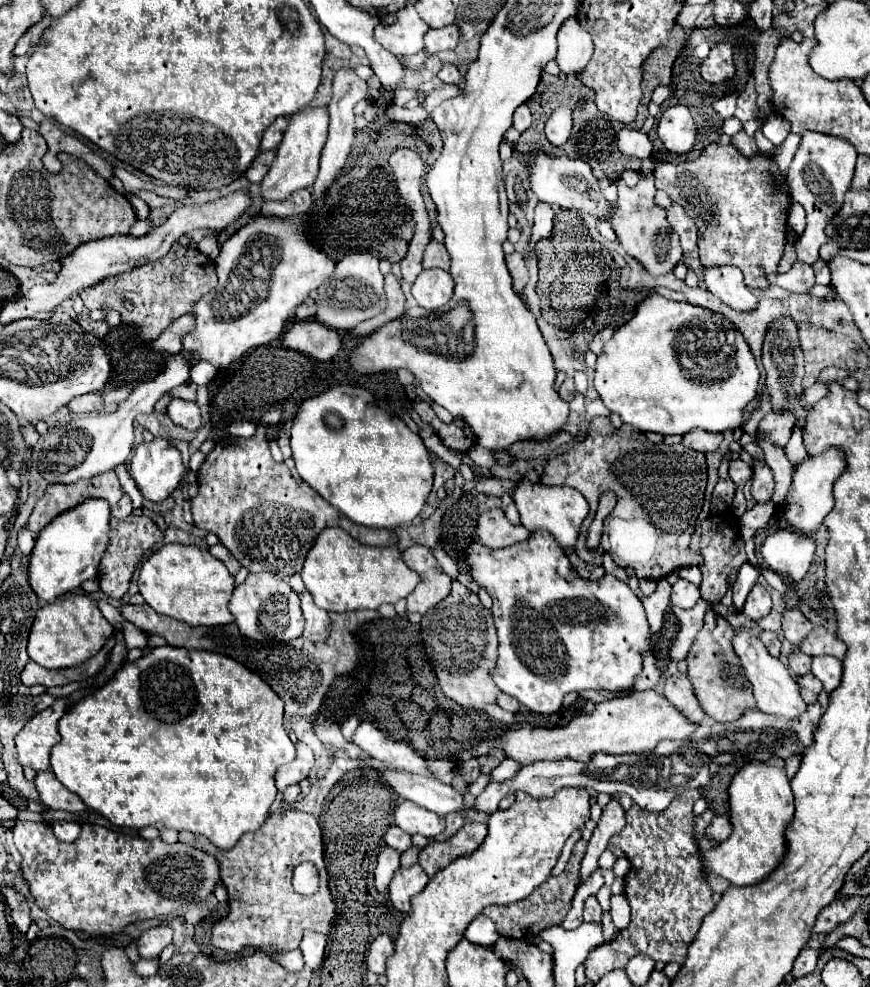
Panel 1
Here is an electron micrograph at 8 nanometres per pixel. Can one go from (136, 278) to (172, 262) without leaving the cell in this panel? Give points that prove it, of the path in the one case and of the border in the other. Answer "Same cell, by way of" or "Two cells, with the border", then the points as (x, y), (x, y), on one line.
Same cell, by way of (172, 265)

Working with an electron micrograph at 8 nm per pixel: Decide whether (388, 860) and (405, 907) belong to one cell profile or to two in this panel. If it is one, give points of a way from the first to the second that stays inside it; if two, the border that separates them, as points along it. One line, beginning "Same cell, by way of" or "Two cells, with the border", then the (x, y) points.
Two cells, with the border (388, 892), (391, 881), (394, 879), (394, 874), (397, 872), (397, 869), (400, 868)

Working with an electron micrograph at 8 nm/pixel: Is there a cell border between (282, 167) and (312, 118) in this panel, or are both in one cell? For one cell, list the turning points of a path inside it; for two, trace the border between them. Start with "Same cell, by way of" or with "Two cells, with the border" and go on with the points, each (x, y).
Same cell, by way of (303, 151), (299, 138)

